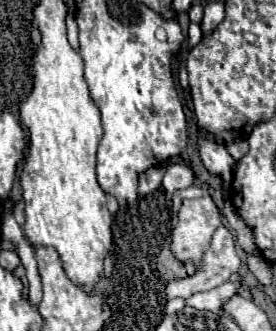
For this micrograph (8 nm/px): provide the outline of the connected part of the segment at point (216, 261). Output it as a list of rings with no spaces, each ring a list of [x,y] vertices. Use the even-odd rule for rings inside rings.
[[[221,226],[213,240],[209,250],[203,256],[201,266],[195,270],[193,276],[175,278],[169,280],[165,286],[165,300],[171,298],[189,298],[195,292],[207,292],[231,278],[231,274],[239,272],[243,260],[239,252],[235,250],[235,240],[231,232]]]

